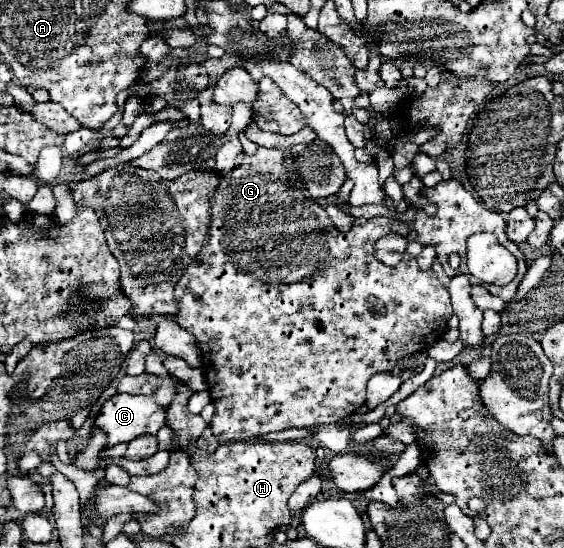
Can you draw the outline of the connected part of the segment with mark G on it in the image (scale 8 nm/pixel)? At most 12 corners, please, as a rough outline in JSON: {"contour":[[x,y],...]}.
{"contour":[[285,152],[223,176],[175,286],[219,442],[335,424],[451,300]]}

